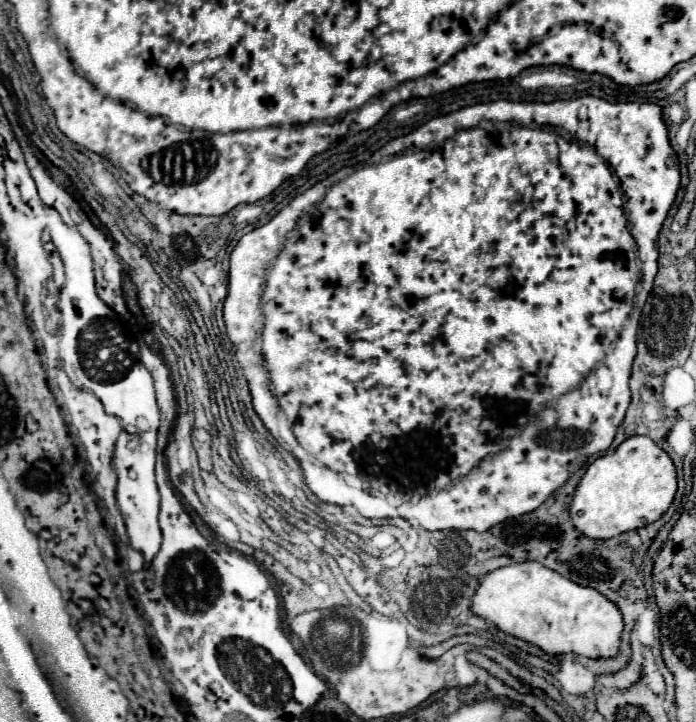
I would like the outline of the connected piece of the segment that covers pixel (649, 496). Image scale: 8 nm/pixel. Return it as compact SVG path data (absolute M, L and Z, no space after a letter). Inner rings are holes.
M632 435L612 455L592 461L582 475L568 513L574 527L590 539L610 539L656 521L676 495L676 467L650 437Z

